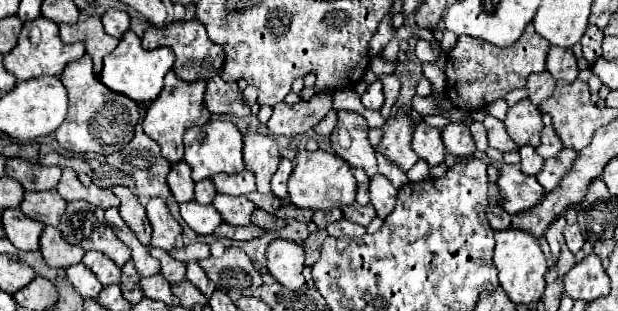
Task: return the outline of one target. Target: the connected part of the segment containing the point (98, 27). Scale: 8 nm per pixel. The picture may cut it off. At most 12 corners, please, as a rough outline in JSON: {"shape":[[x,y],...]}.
{"shape":[[100,16],[62,24],[64,44],[84,42],[100,74],[104,56],[120,42],[104,32]]}

